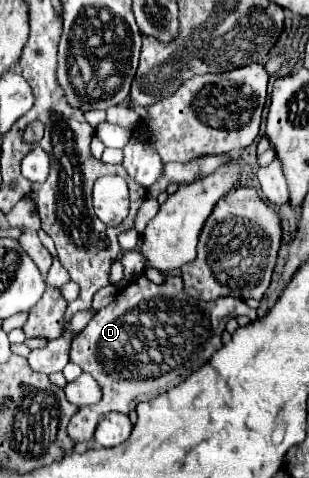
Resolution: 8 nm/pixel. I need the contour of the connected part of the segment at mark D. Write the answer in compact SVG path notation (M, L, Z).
M146 275L130 281L116 299L94 313L86 329L72 341L70 361L90 373L102 387L102 399L92 407L82 407L68 425L74 443L90 441L102 415L110 411L130 413L144 399L152 399L198 371L222 347L222 331L230 317L242 313L236 297L200 301L186 295L180 277L168 277L164 285L154 285Z

